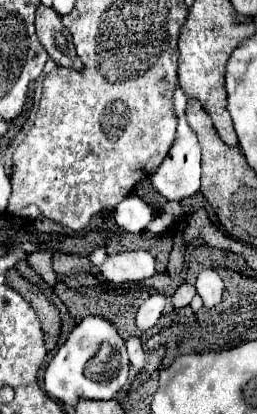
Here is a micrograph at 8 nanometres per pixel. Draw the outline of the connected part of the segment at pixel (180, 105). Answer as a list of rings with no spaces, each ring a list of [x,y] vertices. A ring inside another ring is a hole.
[[[181,88],[175,90],[175,114],[179,118],[179,126],[177,126],[177,134],[175,134],[175,142],[169,150],[169,154],[165,156],[163,164],[151,174],[151,186],[165,198],[165,200],[183,200],[189,198],[193,194],[199,192],[199,178],[201,178],[201,148],[197,142],[195,132],[191,130],[191,126],[185,120],[185,108],[187,108],[187,96]]]

